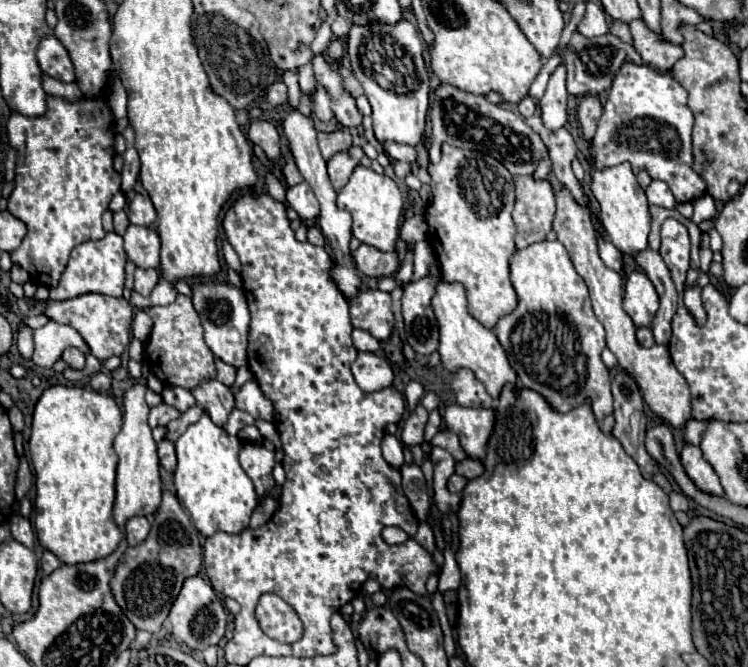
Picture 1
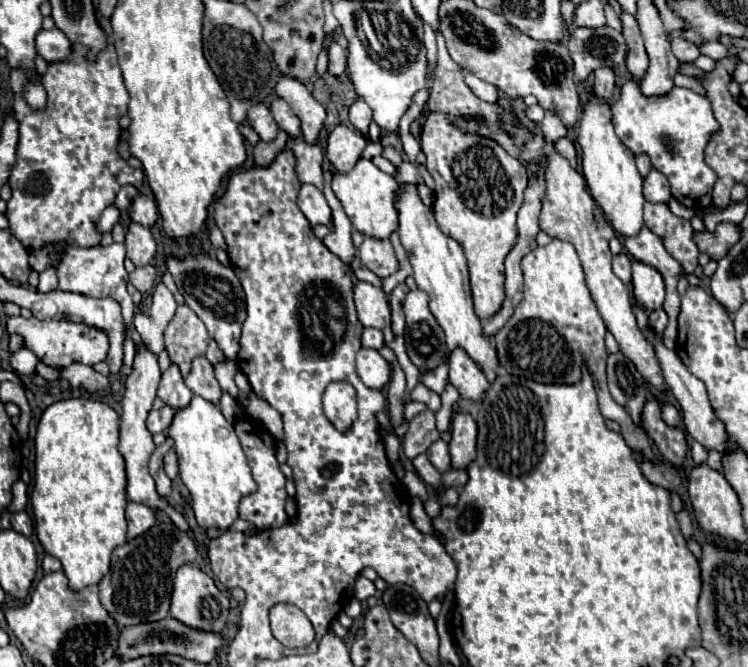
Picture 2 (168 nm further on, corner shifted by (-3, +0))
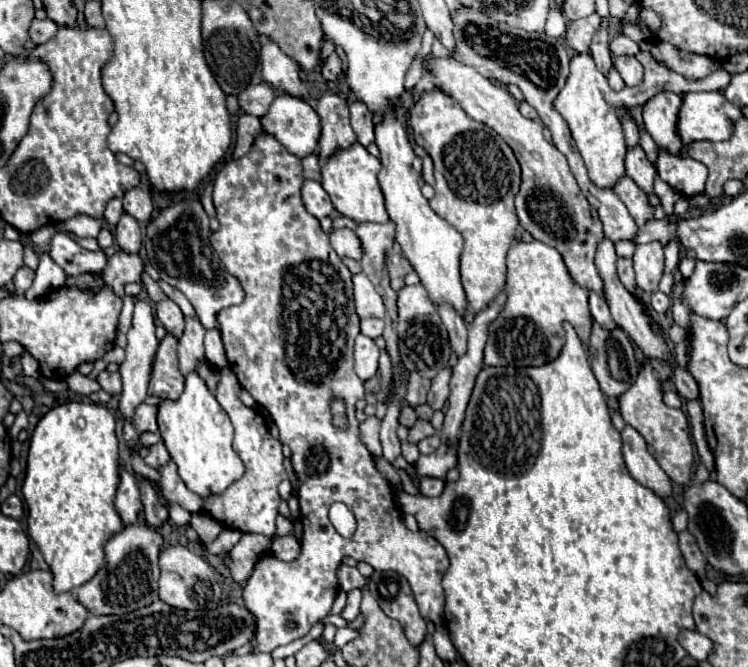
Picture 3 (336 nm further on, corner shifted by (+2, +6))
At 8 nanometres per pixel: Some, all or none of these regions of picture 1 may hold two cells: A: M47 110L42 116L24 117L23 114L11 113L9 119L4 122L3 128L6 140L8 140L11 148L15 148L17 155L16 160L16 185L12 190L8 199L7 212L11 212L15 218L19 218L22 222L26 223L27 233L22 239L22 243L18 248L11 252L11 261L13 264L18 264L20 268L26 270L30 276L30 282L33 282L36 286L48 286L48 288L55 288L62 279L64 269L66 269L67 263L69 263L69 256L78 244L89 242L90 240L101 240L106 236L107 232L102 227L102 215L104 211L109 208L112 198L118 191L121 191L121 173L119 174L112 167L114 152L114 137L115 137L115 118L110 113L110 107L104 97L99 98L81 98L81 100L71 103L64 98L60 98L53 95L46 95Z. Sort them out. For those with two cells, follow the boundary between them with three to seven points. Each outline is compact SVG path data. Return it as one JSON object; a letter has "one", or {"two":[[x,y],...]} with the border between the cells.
{"A":"one"}

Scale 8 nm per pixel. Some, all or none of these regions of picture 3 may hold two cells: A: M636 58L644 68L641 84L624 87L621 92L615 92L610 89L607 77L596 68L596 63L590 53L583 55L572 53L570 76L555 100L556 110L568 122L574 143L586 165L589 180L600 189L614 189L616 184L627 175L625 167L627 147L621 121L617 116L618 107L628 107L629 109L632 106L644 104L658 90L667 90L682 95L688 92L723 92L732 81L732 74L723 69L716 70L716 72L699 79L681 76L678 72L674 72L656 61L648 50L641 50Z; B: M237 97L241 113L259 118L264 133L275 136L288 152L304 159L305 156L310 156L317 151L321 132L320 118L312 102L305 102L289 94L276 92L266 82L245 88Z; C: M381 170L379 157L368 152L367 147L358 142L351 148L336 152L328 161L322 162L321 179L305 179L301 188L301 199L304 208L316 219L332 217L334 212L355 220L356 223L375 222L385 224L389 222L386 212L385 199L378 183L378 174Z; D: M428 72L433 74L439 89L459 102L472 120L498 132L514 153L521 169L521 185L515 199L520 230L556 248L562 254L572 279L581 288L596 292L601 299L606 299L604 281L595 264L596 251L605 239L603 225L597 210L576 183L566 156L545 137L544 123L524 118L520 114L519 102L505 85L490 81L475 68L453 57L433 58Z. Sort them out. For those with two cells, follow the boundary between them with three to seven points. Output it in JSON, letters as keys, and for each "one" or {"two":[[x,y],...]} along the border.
{"A":"one","B":{"two":[[277,92],[267,107],[267,111],[259,118]]},"C":{"two":[[320,180],[321,187],[327,193],[335,211]]},"D":"one"}

